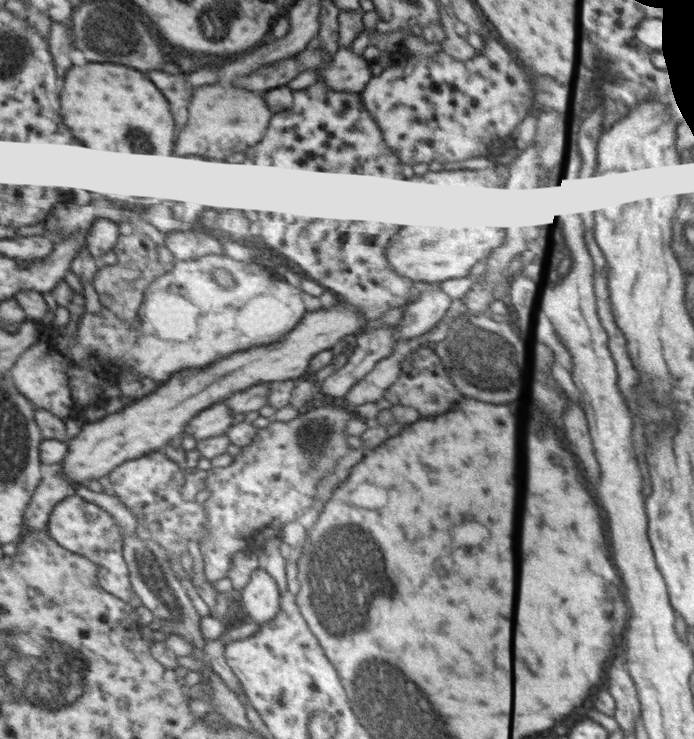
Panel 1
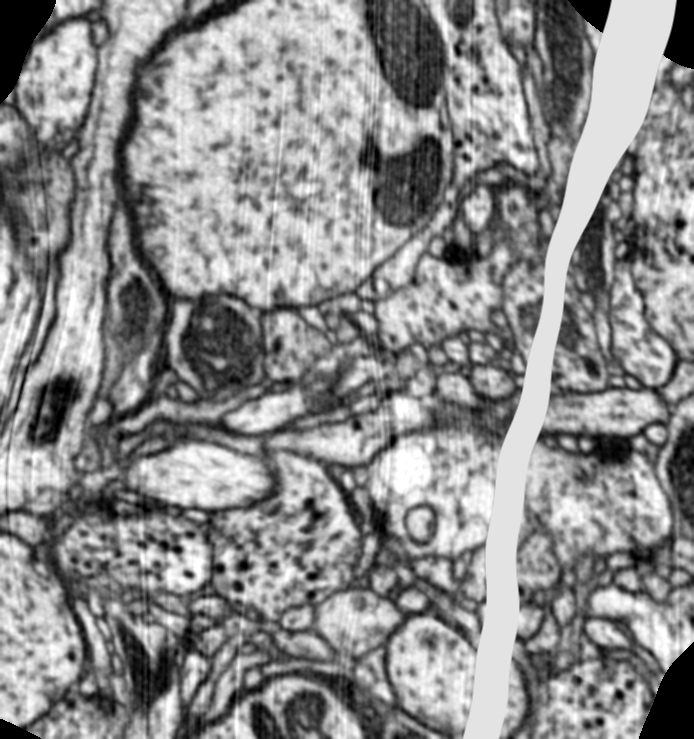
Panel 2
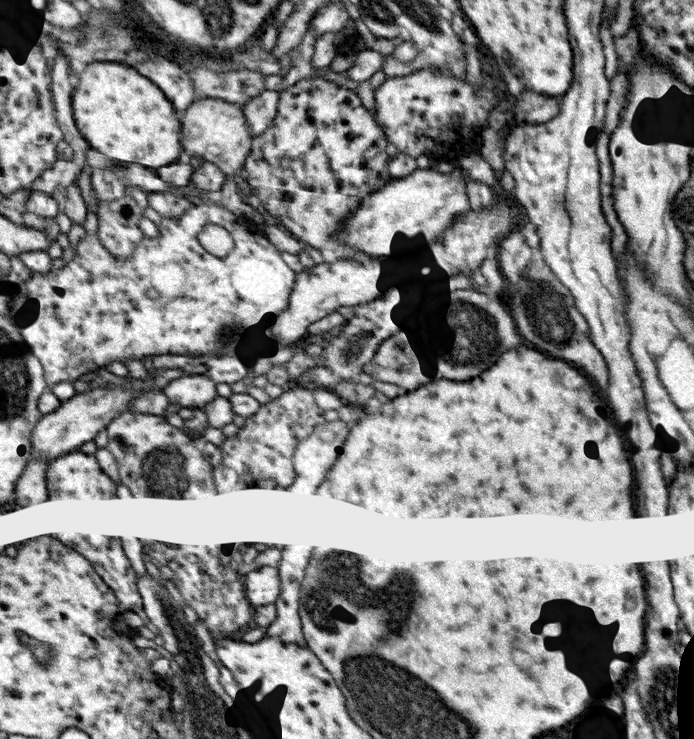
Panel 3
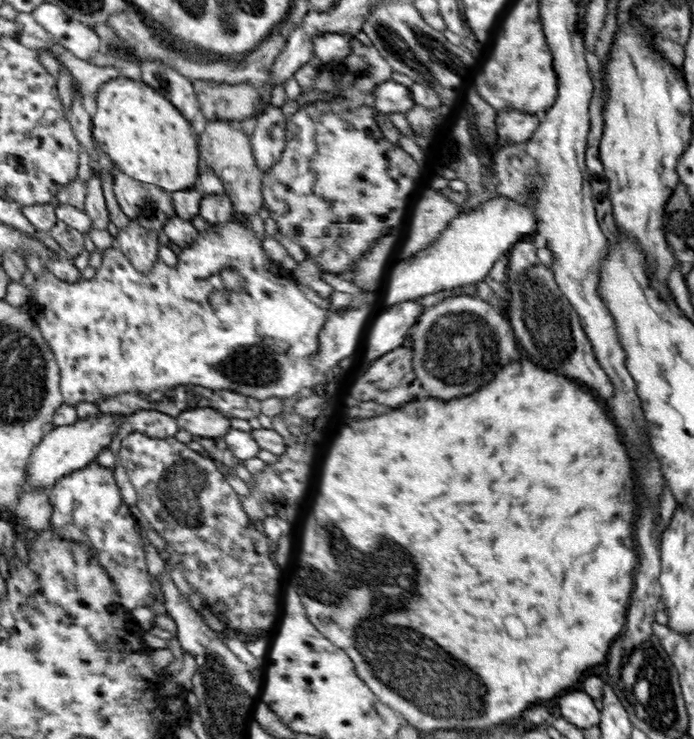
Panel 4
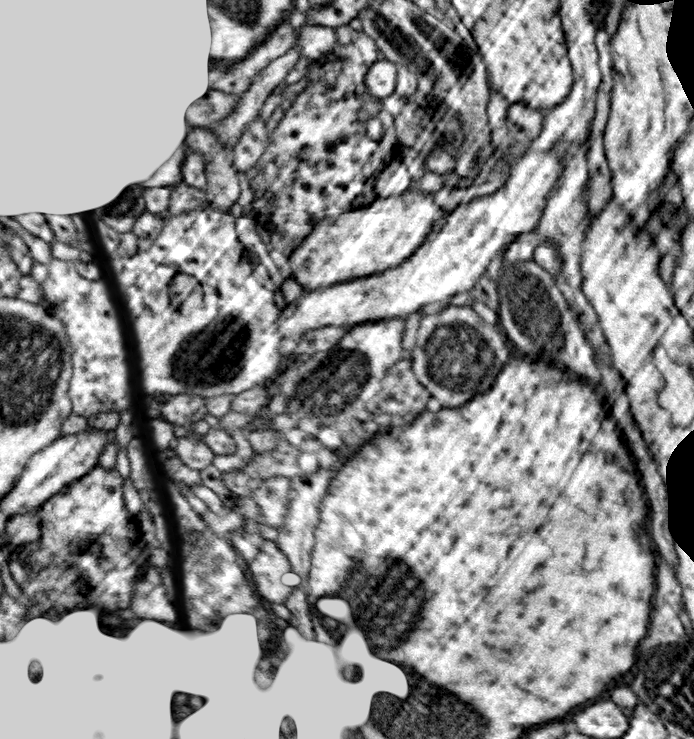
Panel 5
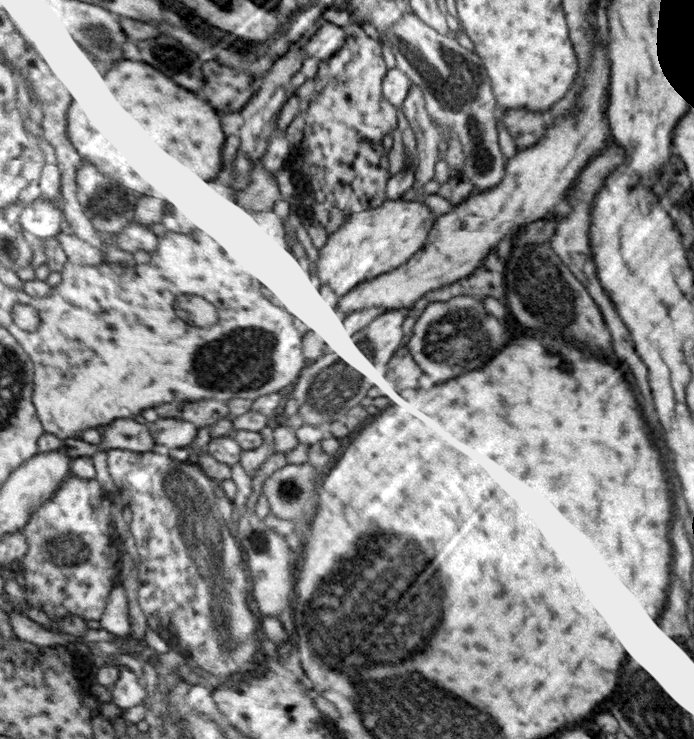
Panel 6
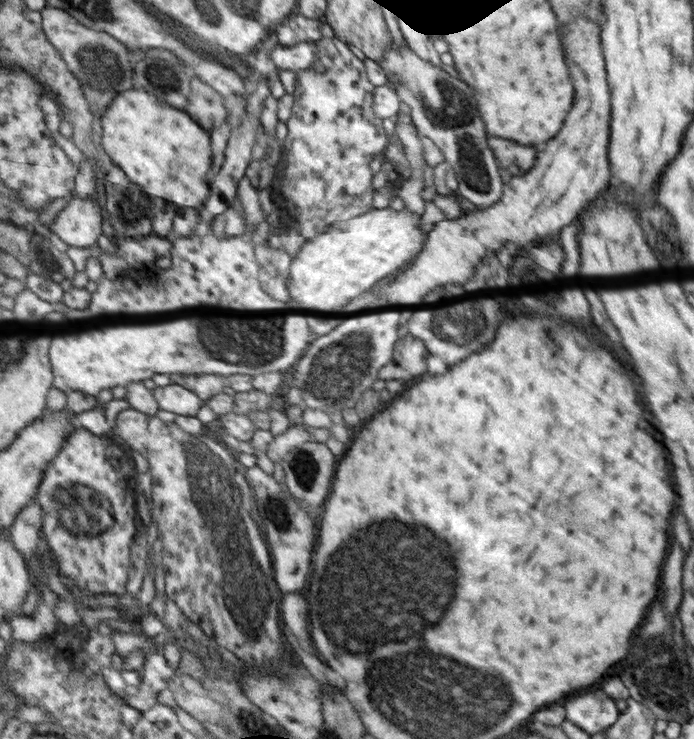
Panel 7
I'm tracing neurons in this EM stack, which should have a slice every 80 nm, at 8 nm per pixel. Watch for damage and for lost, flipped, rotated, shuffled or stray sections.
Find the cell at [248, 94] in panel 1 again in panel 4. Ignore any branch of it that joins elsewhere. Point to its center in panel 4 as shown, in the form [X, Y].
[226, 148]

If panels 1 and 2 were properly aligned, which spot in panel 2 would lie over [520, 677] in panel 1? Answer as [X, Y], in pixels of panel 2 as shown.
[292, 45]

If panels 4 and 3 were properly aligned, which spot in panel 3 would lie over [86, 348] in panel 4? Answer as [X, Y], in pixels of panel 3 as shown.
[67, 336]

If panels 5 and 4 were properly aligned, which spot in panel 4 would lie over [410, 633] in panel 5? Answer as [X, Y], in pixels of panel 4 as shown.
[420, 601]

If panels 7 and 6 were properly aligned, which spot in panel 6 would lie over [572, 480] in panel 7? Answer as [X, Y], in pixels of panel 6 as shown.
[576, 486]

